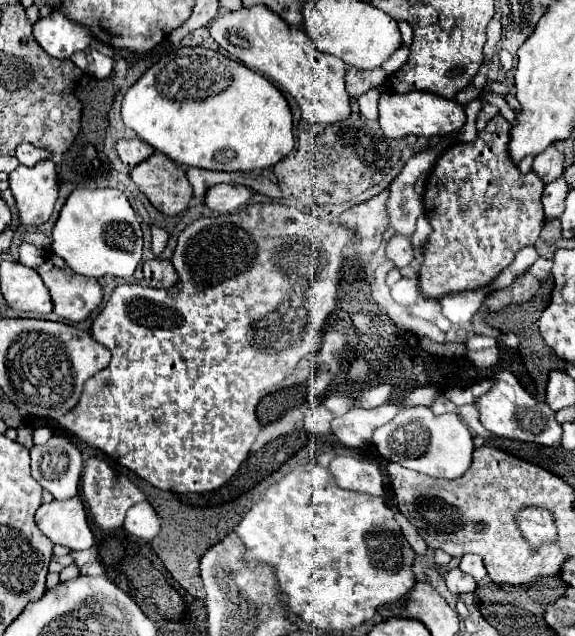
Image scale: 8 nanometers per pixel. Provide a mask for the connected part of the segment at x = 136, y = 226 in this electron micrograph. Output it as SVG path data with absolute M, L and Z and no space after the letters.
M74 189L52 229L52 239L50 249L58 253L74 273L86 277L130 277L142 257L140 221L128 197L118 189Z

